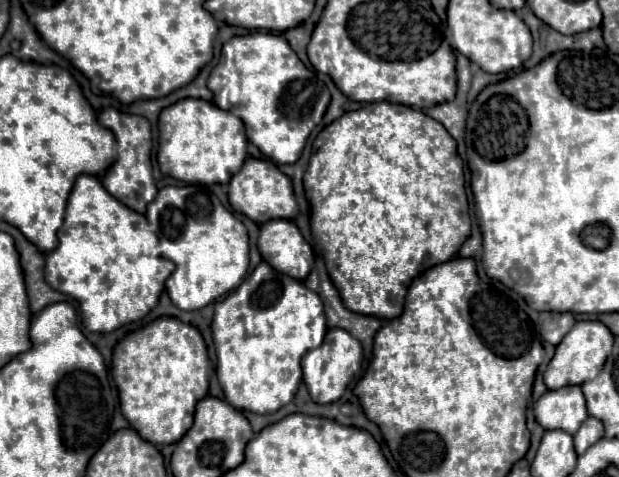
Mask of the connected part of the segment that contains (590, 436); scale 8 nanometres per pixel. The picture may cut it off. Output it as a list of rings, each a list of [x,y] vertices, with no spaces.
[[[589,416],[589,418],[581,424],[579,432],[573,436],[577,454],[583,454],[589,446],[593,446],[593,444],[595,444],[597,440],[601,440],[601,438],[603,438],[603,422],[597,420],[597,418],[593,418],[593,416]]]

